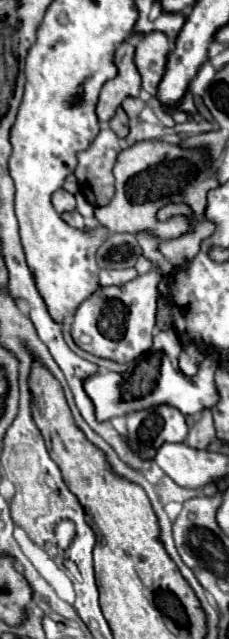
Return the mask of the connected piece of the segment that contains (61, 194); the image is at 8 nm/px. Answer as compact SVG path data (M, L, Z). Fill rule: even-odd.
M58 189L54 195L52 195L52 205L58 213L64 213L64 211L74 211L76 209L76 199L74 195L70 195L68 191L64 189Z

